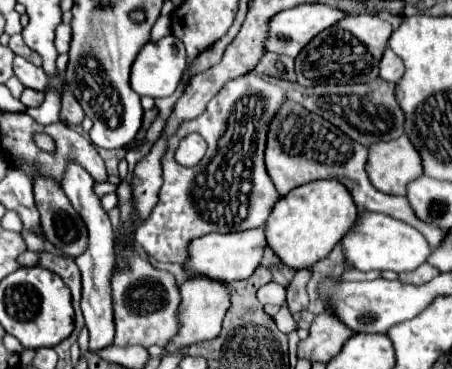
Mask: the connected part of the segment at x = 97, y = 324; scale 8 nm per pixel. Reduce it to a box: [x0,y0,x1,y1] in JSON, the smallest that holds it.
[62,162,116,352]

